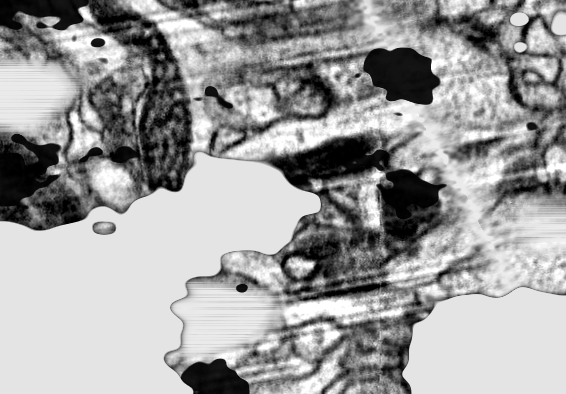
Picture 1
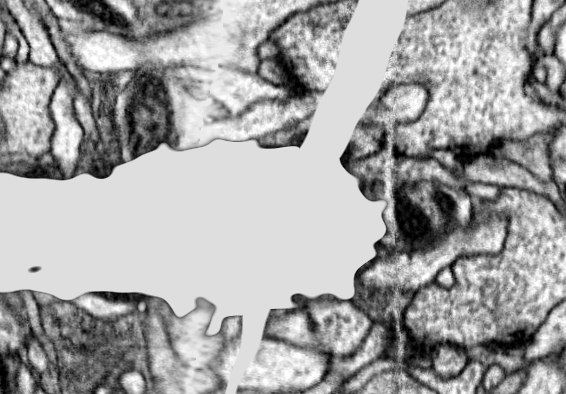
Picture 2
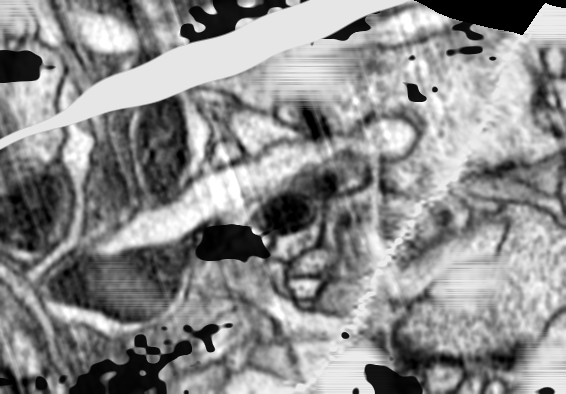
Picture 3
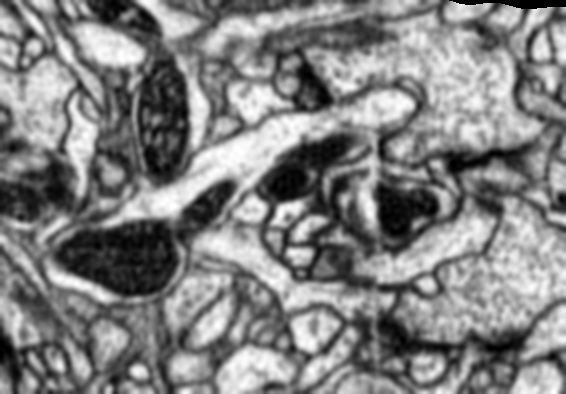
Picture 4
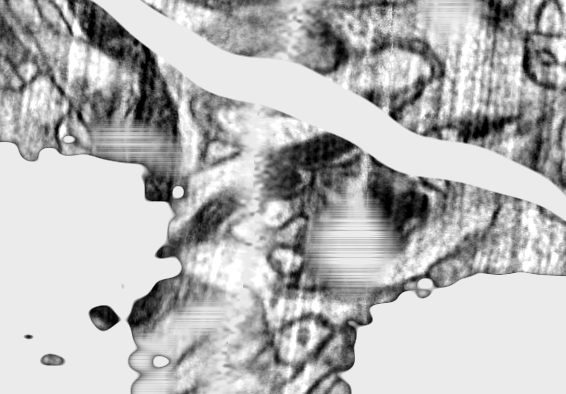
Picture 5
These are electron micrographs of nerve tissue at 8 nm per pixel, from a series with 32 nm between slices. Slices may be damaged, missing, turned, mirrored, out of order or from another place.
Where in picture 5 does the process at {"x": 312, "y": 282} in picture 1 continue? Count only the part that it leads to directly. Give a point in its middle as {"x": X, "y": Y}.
{"x": 309, "y": 279}

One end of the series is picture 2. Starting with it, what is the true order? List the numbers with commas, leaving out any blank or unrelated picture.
2, 3, 4, 5, 1

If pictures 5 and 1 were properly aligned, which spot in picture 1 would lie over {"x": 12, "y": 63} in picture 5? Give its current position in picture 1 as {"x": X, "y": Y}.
{"x": 22, "y": 50}

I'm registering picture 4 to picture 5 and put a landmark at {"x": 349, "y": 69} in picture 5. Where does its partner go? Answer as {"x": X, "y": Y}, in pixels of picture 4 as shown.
{"x": 334, "y": 107}

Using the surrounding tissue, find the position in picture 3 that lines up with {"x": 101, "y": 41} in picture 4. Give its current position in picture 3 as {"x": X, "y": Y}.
{"x": 85, "y": 23}

